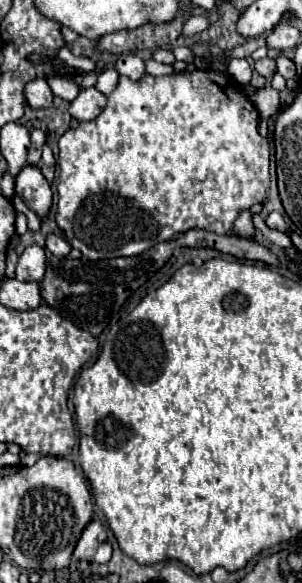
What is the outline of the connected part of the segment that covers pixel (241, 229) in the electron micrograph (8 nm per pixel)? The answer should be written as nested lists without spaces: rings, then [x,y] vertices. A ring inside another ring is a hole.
[[[242,211],[238,215],[238,219],[234,221],[234,233],[240,237],[252,237],[254,233],[254,225],[252,225],[252,215],[250,211]]]

